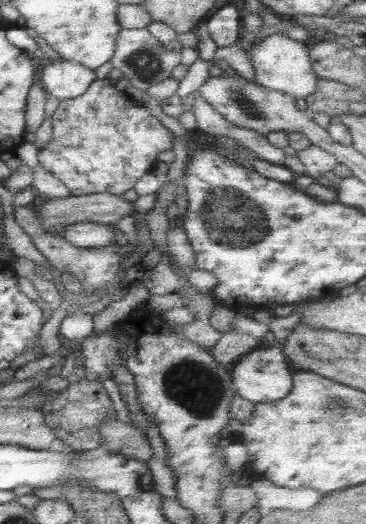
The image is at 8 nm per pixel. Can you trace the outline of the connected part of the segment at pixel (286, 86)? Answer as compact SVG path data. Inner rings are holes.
M265 32L258 44L252 44L251 51L247 52L253 69L255 70L254 82L264 88L279 90L295 100L306 98L318 87L318 78L312 72L309 60L310 43L290 39L280 32Z

